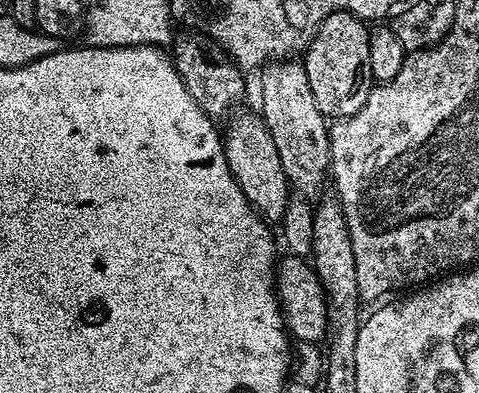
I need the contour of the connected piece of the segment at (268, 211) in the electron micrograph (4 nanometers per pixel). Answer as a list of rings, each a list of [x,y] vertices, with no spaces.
[[[237,109],[228,116],[227,122],[229,124],[226,125],[225,131],[223,127],[225,156],[227,157],[227,165],[239,185],[239,189],[243,189],[247,201],[253,206],[254,212],[260,218],[266,221],[274,221],[273,219],[281,221],[285,216],[285,210],[291,198],[291,188],[289,178],[285,176],[285,170],[279,161],[279,149],[275,149],[275,141],[271,141],[271,133],[267,129],[264,119],[256,110],[240,111]]]

